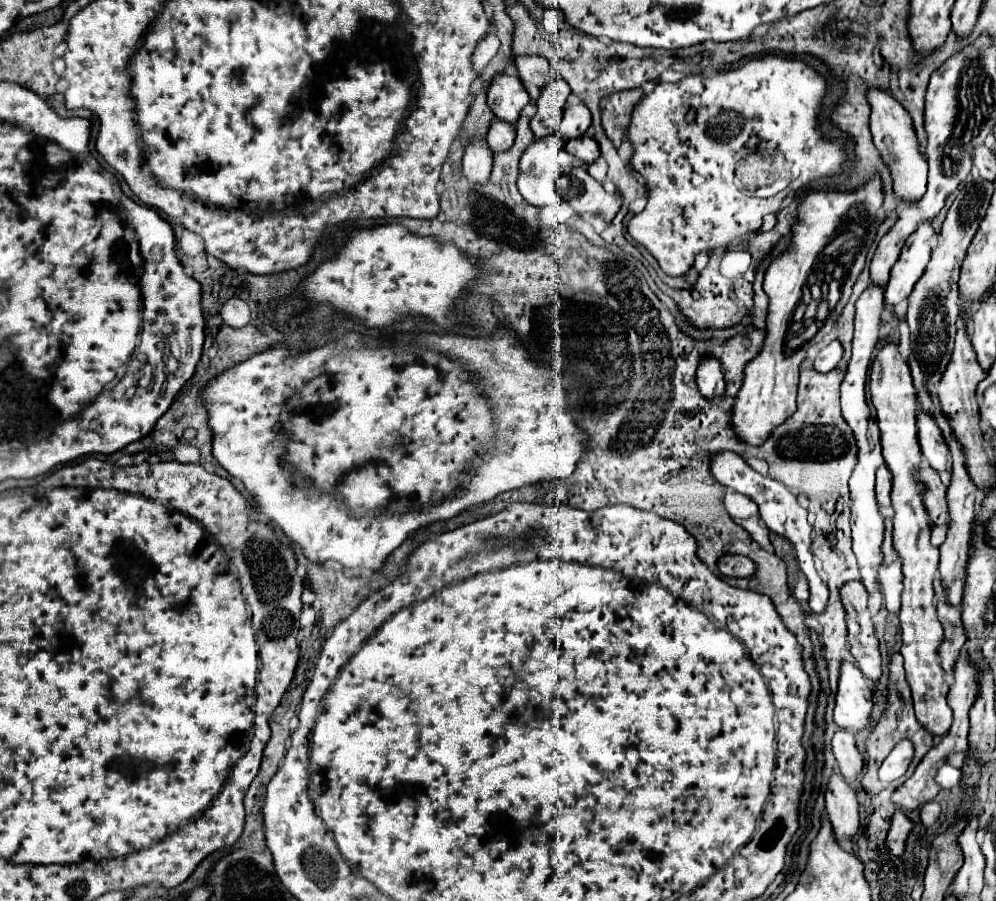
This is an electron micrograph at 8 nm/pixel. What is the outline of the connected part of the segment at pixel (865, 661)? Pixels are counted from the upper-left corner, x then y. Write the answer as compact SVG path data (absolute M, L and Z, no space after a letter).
M849 581L841 589L841 597L847 611L851 655L857 659L857 665L865 677L871 683L877 683L881 677L881 653L867 609L867 591L861 581Z

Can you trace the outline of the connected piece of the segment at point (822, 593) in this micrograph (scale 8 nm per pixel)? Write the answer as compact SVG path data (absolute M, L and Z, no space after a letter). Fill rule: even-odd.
M721 451L721 453L715 453L711 457L711 473L713 477L725 485L727 489L731 491L737 491L737 493L743 493L747 495L749 499L753 499L757 505L759 505L759 515L761 519L765 521L765 525L791 541L791 545L795 547L795 553L797 553L797 561L799 561L799 567L801 571L805 573L807 581L809 581L809 589L811 589L811 599L809 599L809 607L815 611L815 613L823 613L827 603L829 603L829 589L827 585L821 581L821 577L817 575L815 567L813 567L813 553L811 553L811 523L807 521L807 511L805 507L799 505L797 497L779 481L767 477L767 475L761 475L757 473L743 457L739 457L737 453L733 451Z

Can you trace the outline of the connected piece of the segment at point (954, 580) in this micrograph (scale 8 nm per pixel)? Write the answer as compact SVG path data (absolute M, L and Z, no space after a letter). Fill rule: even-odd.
M923 387L919 391L919 403L921 409L925 413L931 413L931 417L935 417L935 423L939 425L947 445L949 445L949 453L953 457L953 471L951 471L951 483L947 489L947 501L949 501L949 531L947 531L947 539L945 543L939 547L941 551L941 563L939 563L939 575L941 575L941 583L945 589L945 597L947 603L953 607L961 605L961 595L963 595L963 581L965 581L965 565L967 565L967 555L969 555L969 541L971 541L971 523L975 519L975 503L979 497L979 489L975 489L975 485L971 485L971 477L967 477L967 465L963 465L963 445L959 445L959 441L955 441L955 435L951 433L951 425L947 423L947 417L943 417L941 407L933 401L931 393Z

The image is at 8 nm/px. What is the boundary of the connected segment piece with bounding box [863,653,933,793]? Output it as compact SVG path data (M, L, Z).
M899 653L893 655L891 663L889 663L889 695L887 695L887 711L883 713L883 719L879 721L879 729L875 729L875 733L871 733L871 741L867 741L867 757L869 757L869 763L867 763L867 773L863 775L863 787L869 791L869 793L879 793L885 789L885 783L879 781L877 777L877 771L879 771L879 765L885 761L885 757L891 753L891 749L901 741L901 739L909 739L913 743L913 749L915 749L915 755L913 755L913 761L909 765L909 771L903 775L905 779L915 771L917 763L927 755L927 751L933 747L933 739L931 735L919 725L919 721L915 719L913 715L913 705L911 705L911 695L909 695L909 685L903 681L903 657Z

